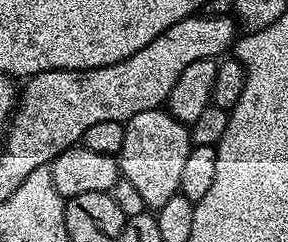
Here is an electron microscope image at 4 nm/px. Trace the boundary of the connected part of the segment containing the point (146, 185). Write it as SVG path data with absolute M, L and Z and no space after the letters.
M165 107L144 110L125 121L125 125L124 146L118 151L116 157L121 179L132 182L132 186L136 186L136 191L139 192L140 198L144 198L147 209L156 210L160 206L164 206L164 202L168 202L168 198L179 195L180 177L182 177L192 147L190 129L179 122Z

